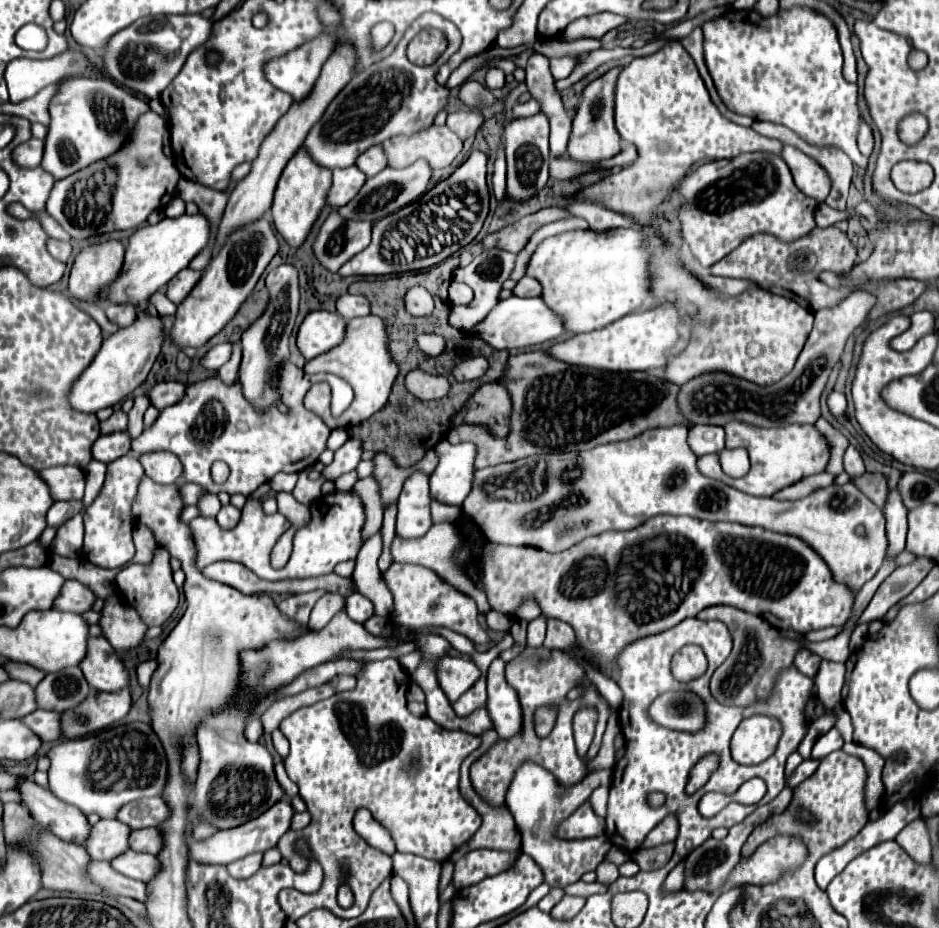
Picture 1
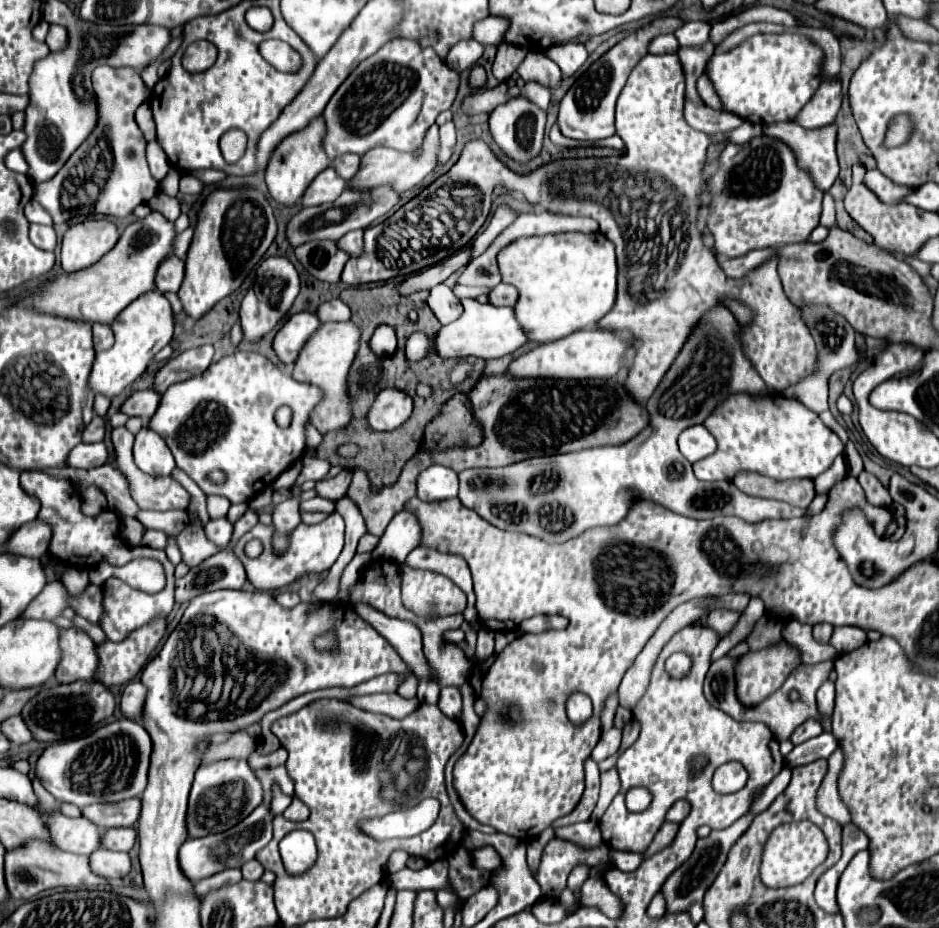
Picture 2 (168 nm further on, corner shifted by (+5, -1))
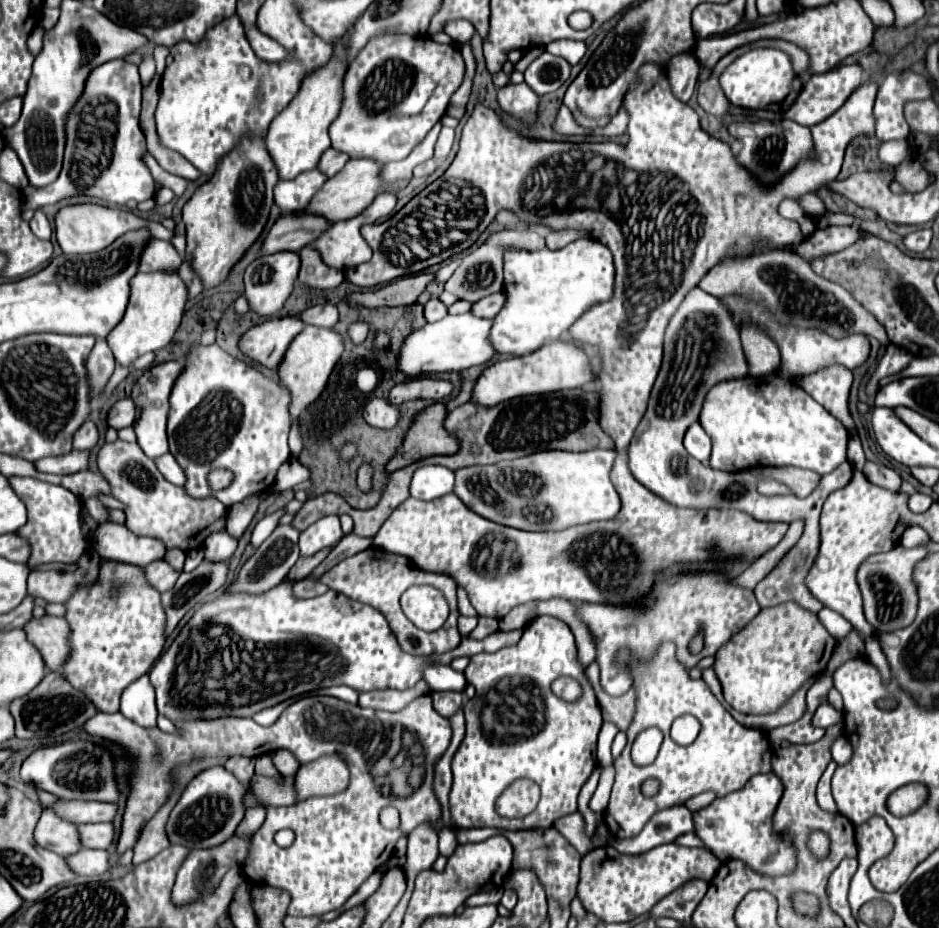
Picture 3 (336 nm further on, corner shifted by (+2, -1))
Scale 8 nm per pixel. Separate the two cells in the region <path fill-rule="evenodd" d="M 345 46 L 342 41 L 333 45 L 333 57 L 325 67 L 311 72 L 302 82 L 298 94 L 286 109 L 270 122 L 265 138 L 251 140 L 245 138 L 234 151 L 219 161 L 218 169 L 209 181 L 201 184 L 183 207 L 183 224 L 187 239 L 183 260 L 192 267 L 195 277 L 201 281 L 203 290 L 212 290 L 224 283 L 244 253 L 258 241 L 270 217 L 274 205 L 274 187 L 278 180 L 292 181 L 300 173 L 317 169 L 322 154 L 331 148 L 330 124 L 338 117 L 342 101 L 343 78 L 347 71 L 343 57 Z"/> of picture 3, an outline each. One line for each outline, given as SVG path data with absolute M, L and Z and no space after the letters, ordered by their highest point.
M342 41L336 42L333 45L333 57L330 63L311 72L302 82L298 94L290 105L270 122L265 136L265 147L277 169L279 180L292 181L300 173L317 169L322 154L331 148L329 128L340 111L343 78L347 71L343 61L344 56L344 44Z
M245 138L234 151L219 161L209 181L201 184L183 207L183 224L187 239L183 260L192 267L203 290L224 283L244 253L258 241L274 205L274 187L278 183L265 138Z

